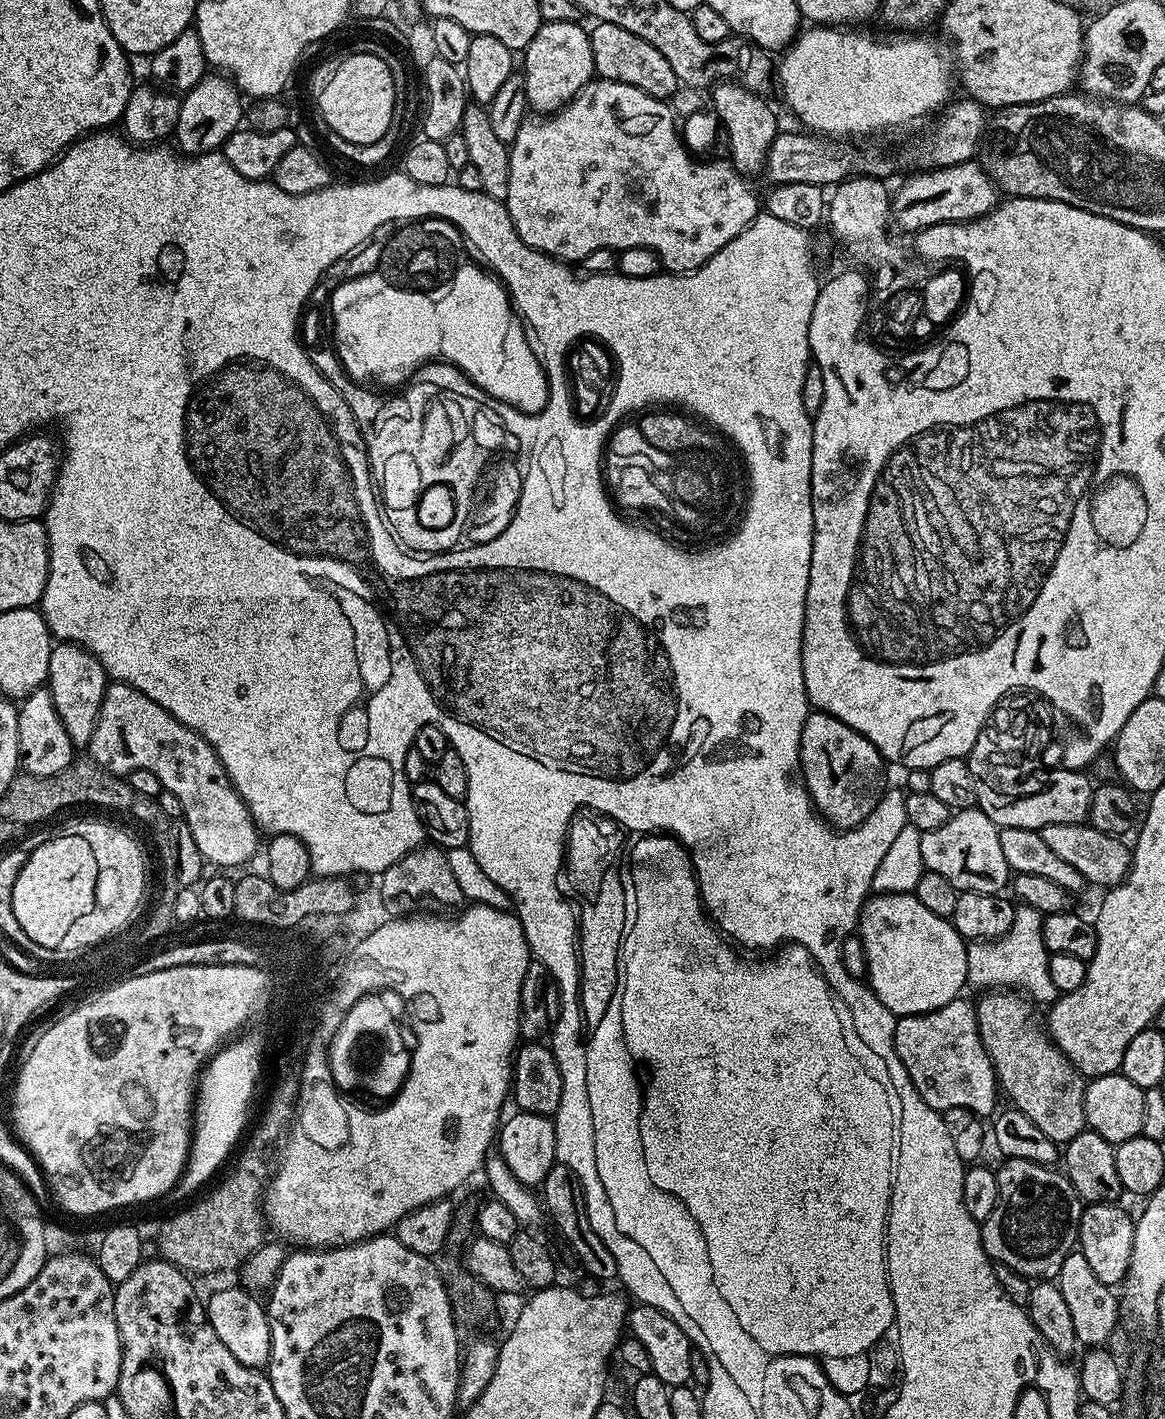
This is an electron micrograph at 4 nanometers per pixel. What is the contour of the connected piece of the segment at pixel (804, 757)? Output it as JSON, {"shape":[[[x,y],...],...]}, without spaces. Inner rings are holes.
{"shape":[[[809,711],[800,731],[800,769],[812,805],[833,828],[856,828],[868,821],[886,791],[884,768],[884,757],[858,730],[825,712]]]}

